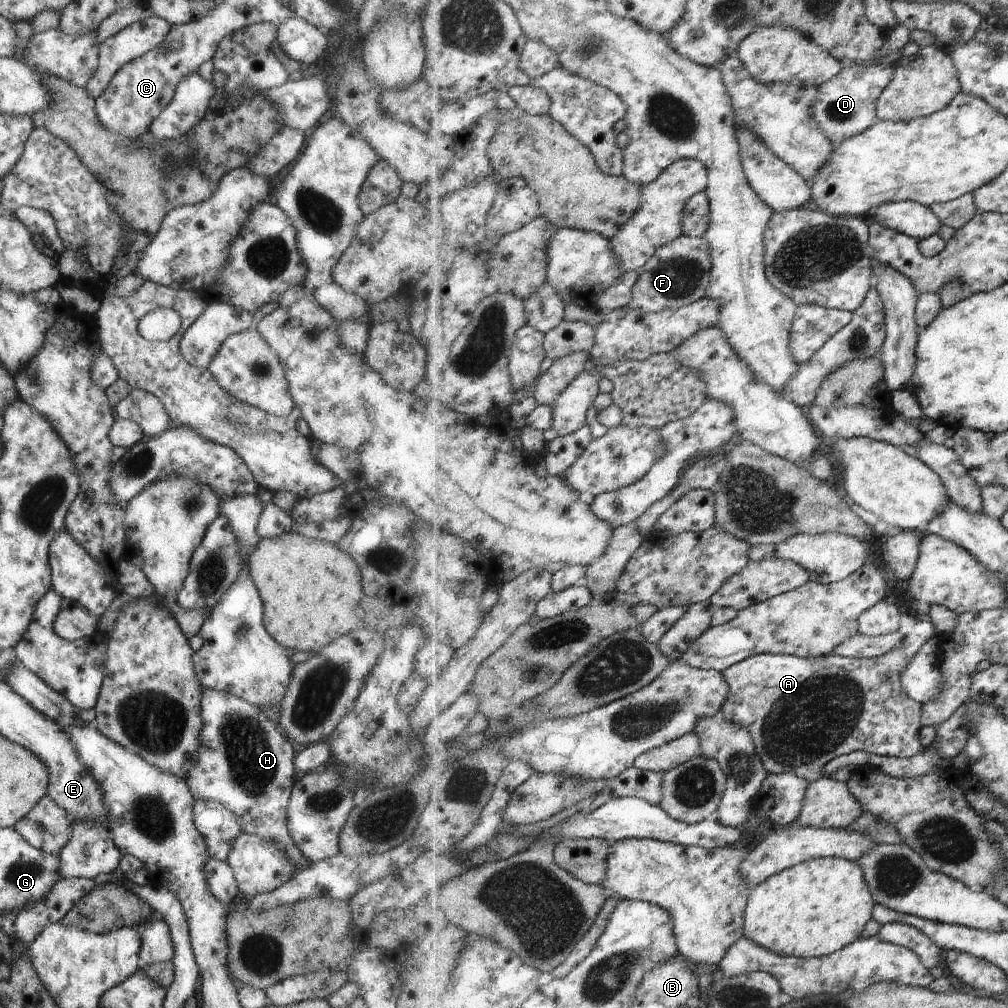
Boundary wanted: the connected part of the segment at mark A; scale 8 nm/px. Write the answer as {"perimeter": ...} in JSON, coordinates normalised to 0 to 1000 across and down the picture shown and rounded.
{"perimeter":[[[913,615],[907,619],[906,626],[899,630],[892,643],[872,653],[820,650],[798,654],[765,648],[743,652],[718,665],[724,688],[715,705],[719,714],[743,725],[759,762],[767,769],[789,767],[803,776],[810,775],[820,770],[817,760],[822,755],[848,745],[881,751],[910,750],[918,743],[913,731],[917,703],[914,697],[897,686],[895,670],[914,642],[928,631],[931,631],[931,627],[925,616]]]}

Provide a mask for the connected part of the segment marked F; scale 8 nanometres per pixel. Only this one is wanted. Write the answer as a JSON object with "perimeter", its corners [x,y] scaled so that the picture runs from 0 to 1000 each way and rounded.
{"perimeter":[[[676,233],[664,242],[652,247],[647,257],[639,264],[627,290],[626,306],[637,306],[640,310],[672,308],[702,294],[706,278],[706,250],[699,235]]]}

